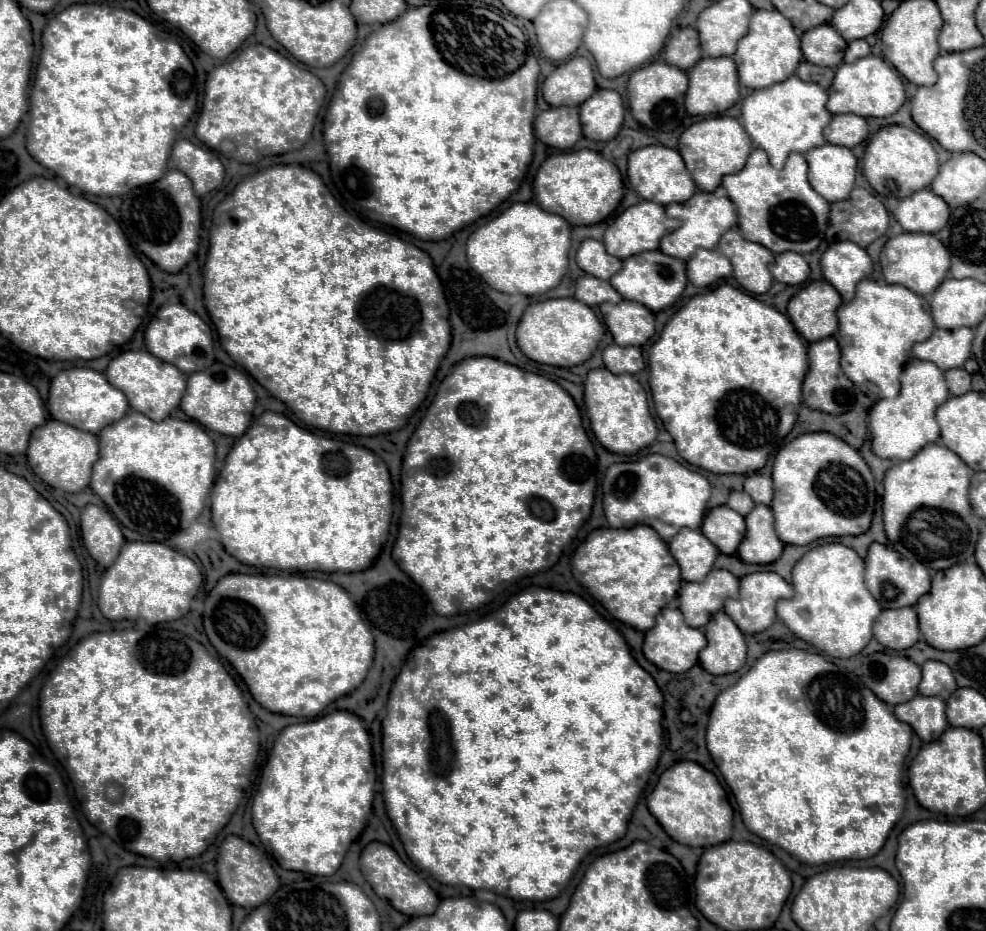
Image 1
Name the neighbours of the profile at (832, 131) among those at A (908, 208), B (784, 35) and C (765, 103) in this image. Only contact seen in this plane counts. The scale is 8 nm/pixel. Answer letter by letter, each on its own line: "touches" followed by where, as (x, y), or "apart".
A: apart
B: apart
C: touches (825, 127)

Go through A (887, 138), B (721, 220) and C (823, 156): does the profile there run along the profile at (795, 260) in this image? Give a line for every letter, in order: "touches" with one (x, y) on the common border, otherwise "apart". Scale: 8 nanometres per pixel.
A: apart
B: apart
C: apart

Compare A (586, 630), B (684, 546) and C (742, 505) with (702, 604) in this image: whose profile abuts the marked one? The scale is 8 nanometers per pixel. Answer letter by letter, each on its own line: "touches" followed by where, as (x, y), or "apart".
A: apart
B: touches (698, 581)
C: apart

